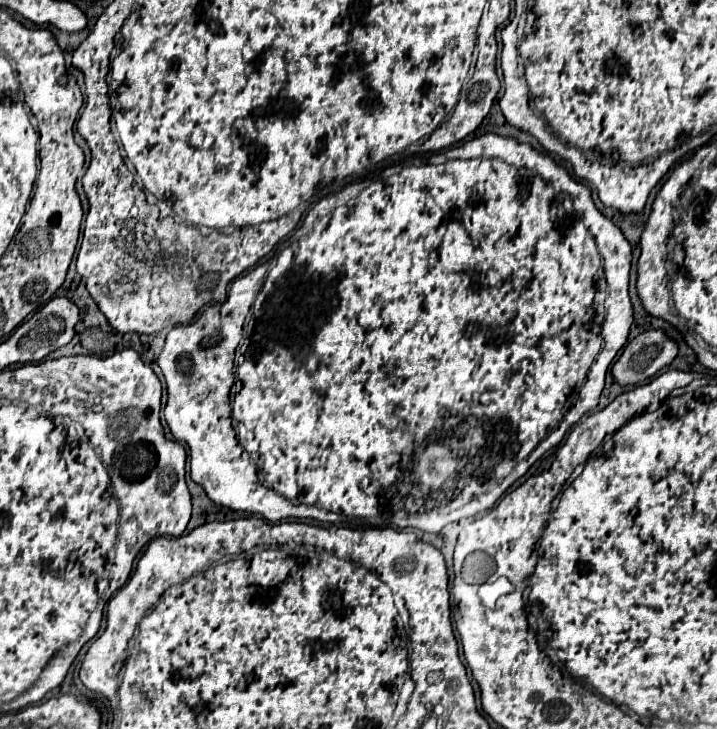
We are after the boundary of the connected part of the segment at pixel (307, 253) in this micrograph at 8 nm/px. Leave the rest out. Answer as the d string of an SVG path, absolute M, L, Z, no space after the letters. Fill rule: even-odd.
M490 132L490 133L485 133L485 134L484 134L484 135L482 135L482 136L479 136L479 137L475 137L475 138L474 138L474 139L473 139L473 141L467 141L467 143L465 143L465 145L459 145L459 147L453 147L453 149L447 149L447 151L441 151L441 153L439 153L439 159L445 159L445 161L443 161L443 163L439 163L439 165L419 165L419 167L417 167L417 165L411 165L411 167L403 167L403 169L401 169L401 171L399 171L399 173L397 173L397 175L391 175L391 177L387 177L387 179L377 179L377 181L373 181L373 183L371 183L371 185L369 185L369 183L370 183L370 182L369 182L369 181L367 181L367 180L365 180L365 181L361 181L361 182L355 182L355 183L351 183L351 184L349 184L349 185L347 185L347 186L345 186L345 187L344 187L344 188L343 188L343 189L342 189L342 190L341 190L341 191L340 191L340 192L338 192L338 193L337 193L337 195L333 195L333 197L323 197L323 198L322 198L322 199L320 199L320 200L319 200L319 201L318 201L318 202L317 202L317 203L316 203L316 204L315 204L315 206L314 206L314 207L313 207L313 208L312 208L312 209L311 209L311 210L310 210L310 211L309 211L309 213L308 213L308 215L307 215L307 216L306 216L306 218L305 218L305 220L304 220L304 222L303 222L303 225L301 225L301 227L299 227L299 229L297 229L297 231L295 231L295 233L293 233L293 237L291 237L291 241L289 241L289 245L287 245L287 247L285 247L285 249L281 249L281 253L279 253L279 255L277 255L277 261L275 261L275 265L273 265L273 267L271 267L271 271L269 271L269 273L267 273L267 267L269 267L269 265L267 265L267 263L263 263L263 265L259 265L259 267L255 267L255 269L251 269L251 271L249 271L249 273L245 273L245 275L243 275L243 277L239 277L239 279L235 279L235 281L233 281L233 283L231 283L231 287L229 287L229 293L227 293L227 299L225 299L225 301L223 301L223 303L217 303L217 305L207 305L207 307L205 307L205 309L203 309L203 313L201 313L201 315L199 315L199 317L195 317L195 321L193 321L193 323L191 323L191 325L177 325L177 327L173 327L173 329L171 329L171 331L169 331L169 335L167 335L167 341L165 341L165 347L163 347L163 351L161 351L161 355L159 355L159 361L157 361L157 363L159 363L159 367L161 367L161 371L163 371L163 375L165 375L165 383L167 383L167 395L169 395L169 397L167 397L167 405L165 405L165 421L167 421L167 425L169 425L169 429L171 429L171 433L173 433L173 437L175 437L175 439L177 439L177 441L185 441L185 443L187 443L187 445L189 445L189 451L191 451L191 469L189 469L189 471L191 471L191 479L193 479L193 481L195 481L195 483L199 483L199 485L201 485L201 487L203 487L203 489L205 489L205 493L207 493L207 495L209 495L209 499L211 499L211 501L215 501L215 503L217 503L217 505L223 505L223 507L229 507L229 509L235 509L235 511L249 511L249 513L255 513L255 515L261 515L261 517L265 517L265 519L267 519L267 521L279 521L279 519L285 519L285 517L299 517L299 519L317 519L317 511L321 511L321 509L327 509L327 511L331 511L331 513L343 513L343 515L351 515L351 517L377 517L377 515L379 515L379 517L383 517L383 521L387 521L387 523L389 523L389 525L397 525L397 527L415 527L415 529L421 529L421 531L429 531L429 533L439 533L439 531L441 531L441 529L443 529L443 527L445 527L445 525L447 525L447 523L453 523L453 521L459 521L459 519L465 519L465 517L473 517L473 515L475 515L475 513L481 513L481 511L487 511L487 509L491 509L491 507L493 507L493 503L495 503L495 501L497 501L497 499L499 499L499 497L501 497L501 495L503 495L503 493L505 493L505 491L507 491L507 489L509 489L509 487L511 487L511 485L513 485L513 483L515 483L515 481L517 481L517 479L519 479L519 477L521 477L521 475L525 475L525 471L527 471L527 469L529 469L529 467L531 467L531 465L533 465L533 463L535 463L535 461L537 461L537 460L539 460L539 459L540 459L540 458L541 458L541 457L542 457L542 456L543 456L543 455L544 455L544 454L545 454L545 453L546 453L546 452L548 452L548 451L549 451L549 450L551 450L551 449L555 449L555 448L556 448L556 447L557 447L557 446L558 446L558 445L559 445L559 443L561 443L561 439L563 439L563 437L565 437L565 433L567 433L567 429L569 429L569 427L573 427L573 425L575 425L575 423L577 423L577 421L579 421L579 419L581 419L581 417L583 417L583 415L585 415L585 413L587 413L587 411L591 411L591 409L595 409L595 407L597 407L597 405L599 405L599 395L601 395L601 391L603 391L603 387L605 387L605 375L607 375L607 369L609 369L609 365L611 365L611 361L613 361L613 359L615 359L615 355L617 355L617 351L619 351L619 349L621 349L621 347L623 347L623 345L625 345L625 343L627 343L627 335L629 335L629 329L631 329L631 325L633 325L633 305L631 305L631 297L629 297L629 271L631 271L631 245L629 245L629 241L627 241L627 239L625 239L625 237L623 237L623 233L621 233L621 229L619 229L619 227L615 227L615 225L613 225L613 223L611 223L611 221L609 221L609 219L607 219L607 217L603 217L603 215L601 215L601 213L599 213L599 211L597 211L597 207L595 207L595 205L593 205L593 199L591 199L591 191L589 191L589 187L585 187L585 185L583 185L583 183L579 183L579 181L575 181L575 179L573 179L573 177L571 177L571 175L569 175L569 173L567 173L567 171L565 171L565 169L563 169L563 167L561 167L561 165L557 165L557 163L555 163L555 161L553 161L553 159L552 159L552 158L551 158L551 157L549 157L549 156L547 156L547 155L546 155L546 154L543 154L543 153L541 153L541 152L539 152L539 151L535 151L535 149L533 149L533 147L531 147L531 145L521 145L521 143L517 143L517 141L513 141L513 139L512 139L512 138L508 138L508 137L504 137L504 136L500 136L500 135L498 135L498 134L495 134L495 133L491 133L491 132ZM571 199L573 199L573 207L575 207L575 209L577 209L577 211L579 211L579 213L581 213L581 217L583 217L583 219L585 219L585 223L591 223L591 225L589 225L589 228L588 228L588 227L587 227L587 225L585 225L585 224L584 224L584 222L583 222L583 219L581 219L581 217L579 217L579 215L577 215L577 213L575 213L575 209L573 209L573 207L571 207ZM251 303L253 303L253 311L255 311L255 319L247 319L247 321L249 321L249 323L245 323L245 321L246 321L246 317L247 317L247 316L248 316L248 315L249 315L249 309L251 309ZM443 419L449 419L449 425L445 425L445 423L441 423L441 421L443 421ZM517 455L519 455L519 461L521 461L521 459L525 459L525 457L527 457L527 459L528 459L528 461L527 461L527 465L525 465L525 461L523 461L523 465L519 465L519 469L513 469L513 467L515 467L515 457L517 457ZM459 473L461 473L461 477L465 477L465 479L463 479L463 481L465 481L465 487L464 487L464 488L463 488L463 489L459 489L459 493L457 493L457 487L459 487L459 479L457 479L457 475L459 475ZM441 483L447 483L447 485L445 485L445 487L447 487L447 489L445 489L445 493L457 493L457 495L455 495L455 497L443 497L443 501L439 501L439 485L441 485ZM287 497L289 497L289 499L291 499L291 501L307 501L307 505L313 505L313 507L315 507L315 509L307 509L307 505L299 505L299 503L297 503L297 505L295 505L295 503L291 503L291 501L289 501L289 499L287 499Z

